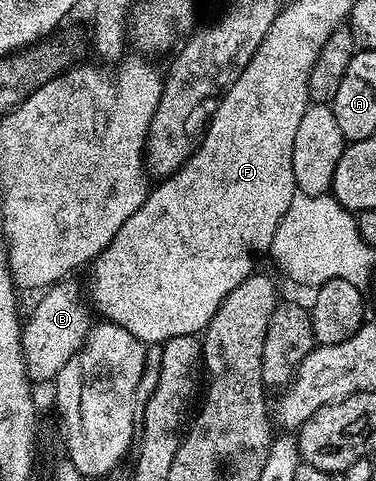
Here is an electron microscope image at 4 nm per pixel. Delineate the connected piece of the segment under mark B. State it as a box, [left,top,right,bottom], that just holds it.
[21,278,92,380]

